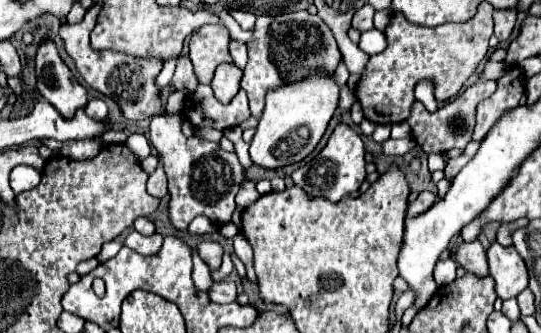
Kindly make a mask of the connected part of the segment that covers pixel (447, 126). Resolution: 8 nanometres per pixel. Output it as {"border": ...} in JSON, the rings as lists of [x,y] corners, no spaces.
{"border":[[[477,81],[475,85],[461,91],[455,99],[451,99],[449,103],[439,107],[435,113],[429,113],[419,101],[415,101],[413,107],[411,107],[411,115],[409,115],[407,123],[413,131],[413,139],[417,141],[417,145],[425,153],[445,153],[451,147],[463,149],[471,141],[471,131],[473,131],[473,121],[475,121],[473,119],[475,107],[477,107],[479,101],[493,95],[495,85],[497,85],[497,81]]]}

